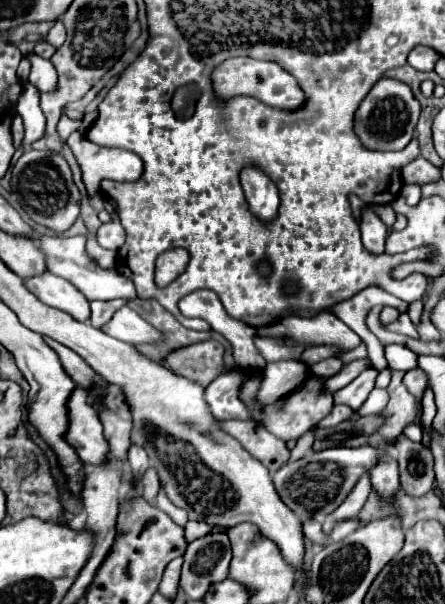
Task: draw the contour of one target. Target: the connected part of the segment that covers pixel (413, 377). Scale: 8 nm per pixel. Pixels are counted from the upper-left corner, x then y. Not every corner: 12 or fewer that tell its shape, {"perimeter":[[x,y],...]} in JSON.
{"perimeter":[[412,369],[402,383],[412,395],[422,399],[428,377],[422,369]]}

